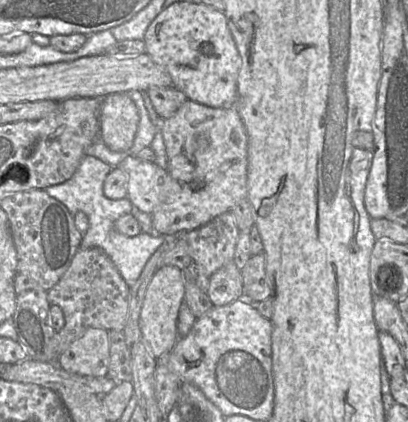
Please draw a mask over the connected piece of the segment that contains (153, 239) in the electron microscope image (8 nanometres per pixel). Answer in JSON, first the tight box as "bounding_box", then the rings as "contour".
{"bounding_box":[45,156,165,287],"contour":[[[84,156],[79,167],[75,171],[74,175],[64,183],[49,186],[45,189],[46,193],[52,198],[61,202],[73,215],[77,212],[83,212],[87,215],[89,220],[89,228],[82,235],[81,249],[88,248],[100,248],[102,249],[112,260],[117,270],[119,271],[122,278],[125,280],[126,284],[131,287],[138,280],[143,268],[150,257],[158,250],[158,248],[163,244],[165,237],[157,234],[146,234],[141,232],[135,237],[127,237],[119,233],[115,229],[115,222],[123,215],[132,214],[134,206],[128,198],[112,200],[104,195],[103,185],[107,175],[112,170],[109,164],[104,163],[100,159],[94,156]]]}

